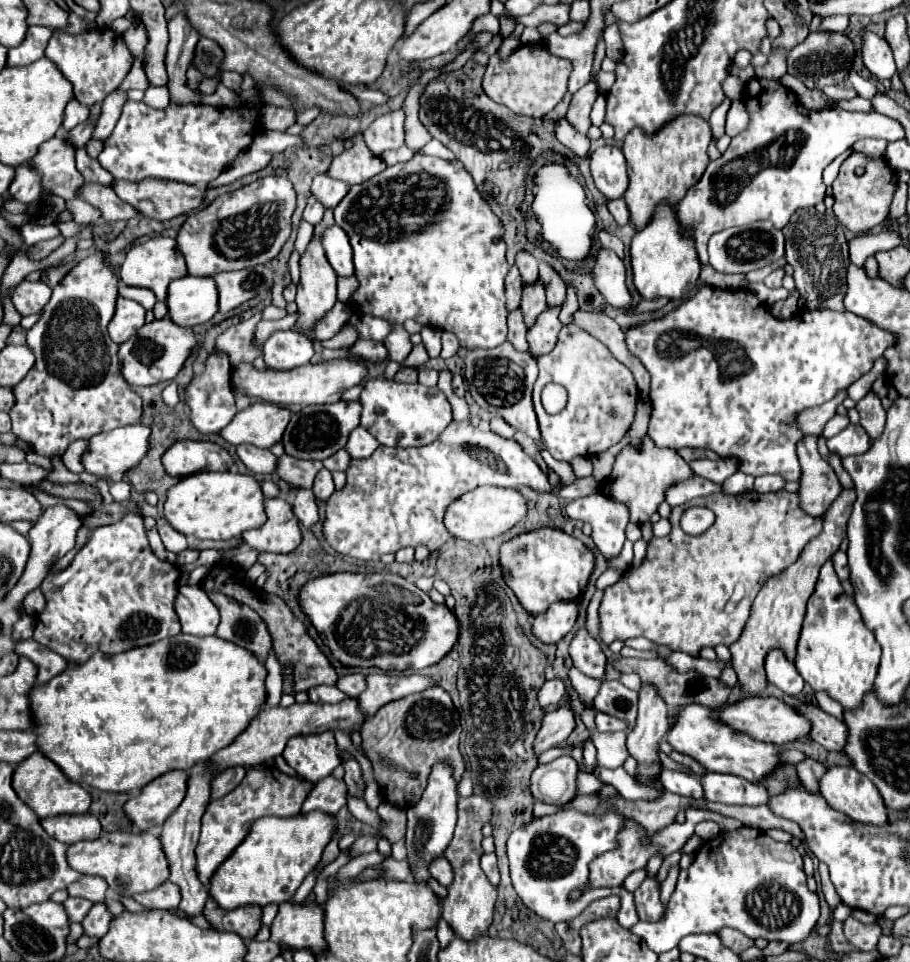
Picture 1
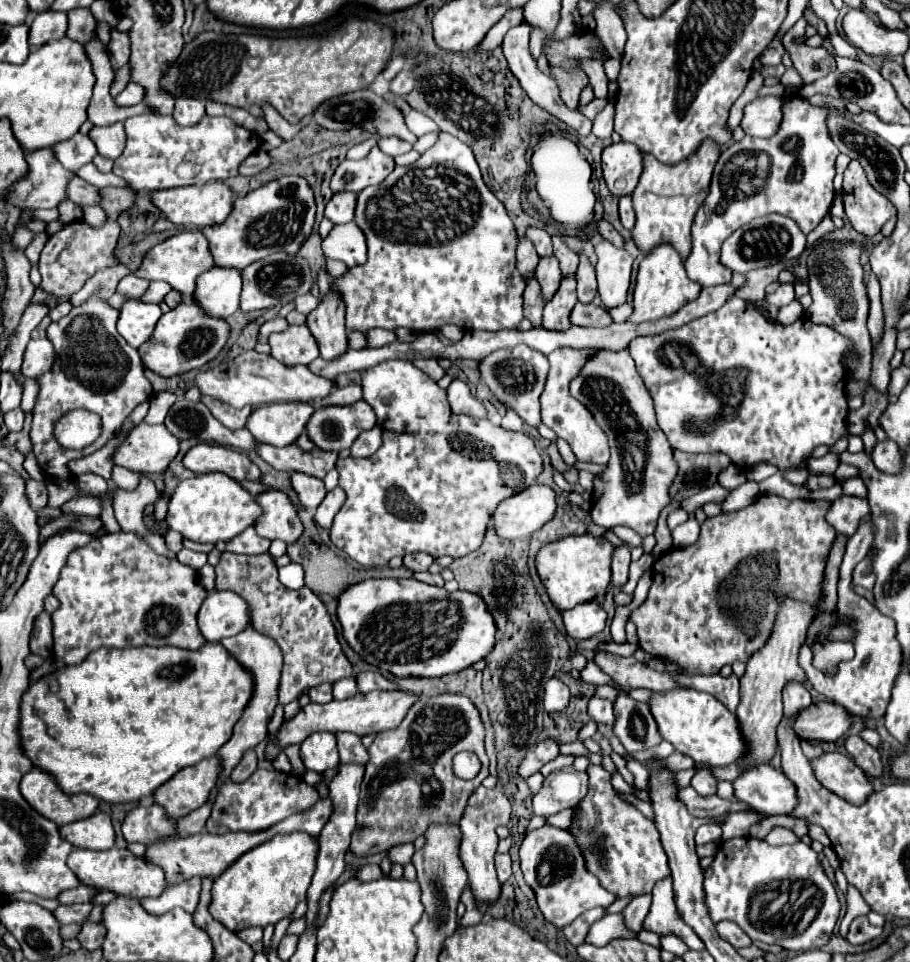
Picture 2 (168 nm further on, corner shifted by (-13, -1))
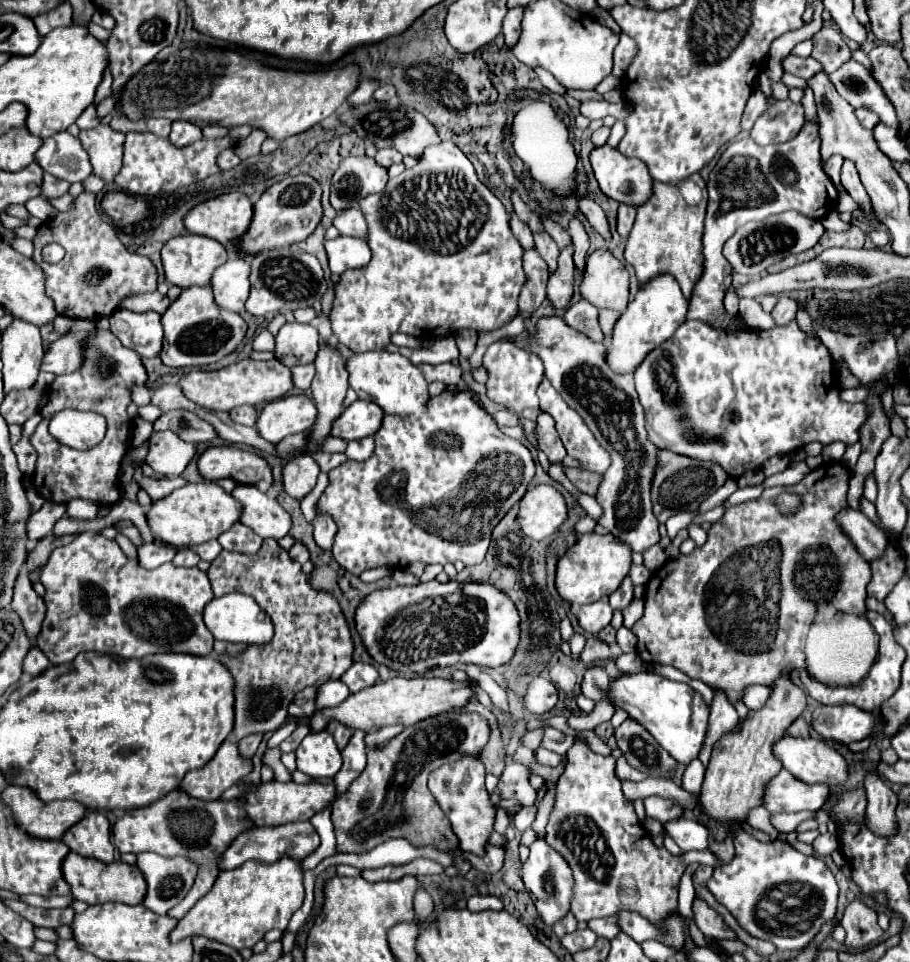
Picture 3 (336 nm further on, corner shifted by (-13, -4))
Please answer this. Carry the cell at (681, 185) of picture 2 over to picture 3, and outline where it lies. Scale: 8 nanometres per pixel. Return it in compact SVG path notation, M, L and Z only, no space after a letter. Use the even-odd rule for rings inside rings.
M693 174L677 184L653 180L653 196L637 206L637 220L627 238L625 260L635 268L639 284L669 272L689 298L693 282L701 272L701 232L707 206L707 186L701 174Z

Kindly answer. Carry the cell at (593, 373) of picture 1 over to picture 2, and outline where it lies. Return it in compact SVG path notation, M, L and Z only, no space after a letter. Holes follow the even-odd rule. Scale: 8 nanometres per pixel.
M563 347L563 349L555 349L549 355L549 363L551 369L547 373L547 381L545 381L545 389L541 393L541 419L543 423L553 429L557 433L557 437L565 439L575 457L579 461L589 461L589 463L597 463L597 465L605 465L609 461L609 445L607 445L607 437L603 433L603 429L595 423L593 415L587 411L587 407L583 407L583 403L579 403L577 399L571 397L569 393L569 381L579 373L583 361L587 361L587 353L595 353L595 349L571 349L571 347Z

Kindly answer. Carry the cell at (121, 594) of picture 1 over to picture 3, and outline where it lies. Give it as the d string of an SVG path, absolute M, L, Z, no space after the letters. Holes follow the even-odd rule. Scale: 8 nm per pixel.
M93 532L53 550L43 568L47 616L37 646L51 664L73 662L79 652L95 650L111 656L143 658L159 652L209 656L213 636L203 624L203 608L213 600L207 574L199 568L177 568L171 562L147 570L127 558L115 540Z

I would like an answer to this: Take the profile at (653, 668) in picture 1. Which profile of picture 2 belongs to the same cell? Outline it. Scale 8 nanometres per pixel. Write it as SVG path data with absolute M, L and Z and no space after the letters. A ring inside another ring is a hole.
M595 651L593 661L601 667L603 673L607 673L623 691L643 687L643 689L655 689L655 691L669 691L679 687L669 675L657 673L649 669L645 663L637 661L635 657L619 657L609 651Z

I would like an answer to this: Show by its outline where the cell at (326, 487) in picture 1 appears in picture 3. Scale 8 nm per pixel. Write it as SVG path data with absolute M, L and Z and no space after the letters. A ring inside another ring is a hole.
M319 512L319 514L315 514L311 526L313 526L313 530L315 530L313 536L315 536L317 546L323 548L323 550L329 550L329 548L333 546L333 538L335 538L335 534L337 534L337 524L335 524L335 520L333 520L331 516Z

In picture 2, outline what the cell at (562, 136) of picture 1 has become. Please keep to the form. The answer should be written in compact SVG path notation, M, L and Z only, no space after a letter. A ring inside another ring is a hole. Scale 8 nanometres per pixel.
M521 23L521 25L517 25L517 27L511 27L511 29L507 31L505 39L503 39L503 45L501 45L501 47L503 47L503 53L505 53L505 57L507 57L507 63L509 63L511 73L519 79L521 87L525 89L525 93L527 93L539 107L543 107L545 111L549 111L551 115L555 115L557 119L561 119L563 123L567 123L569 127L573 127L579 135L589 135L589 133L591 133L591 121L589 121L585 115L581 115L579 111L567 109L567 107L563 105L561 97L559 97L559 87L555 85L555 81L553 81L551 77L543 75L543 73L537 69L537 63L535 63L535 59L533 59L531 53L529 53L529 31L531 31L531 27L529 27L527 23Z

